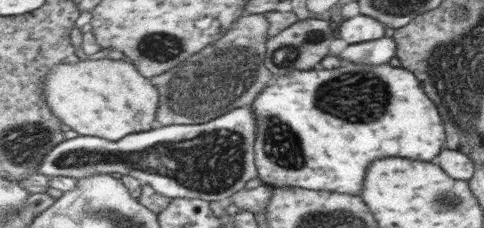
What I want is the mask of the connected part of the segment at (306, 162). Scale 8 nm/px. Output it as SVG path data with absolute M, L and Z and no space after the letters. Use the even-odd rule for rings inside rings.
M345 61L336 69L320 71L292 71L288 75L275 77L274 83L258 93L252 107L256 116L257 135L253 143L256 152L257 177L271 187L301 187L307 190L326 190L358 196L362 180L370 161L380 157L406 157L430 162L439 154L444 142L444 129L440 115L432 101L422 93L414 75L405 68L382 65L362 65ZM346 111L354 121L342 119L334 113Z

